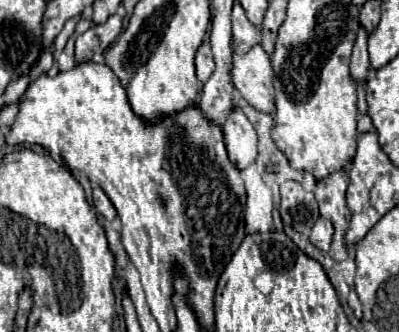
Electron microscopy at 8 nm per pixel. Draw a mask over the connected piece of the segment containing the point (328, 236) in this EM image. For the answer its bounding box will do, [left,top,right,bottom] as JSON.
[310,219,334,251]

